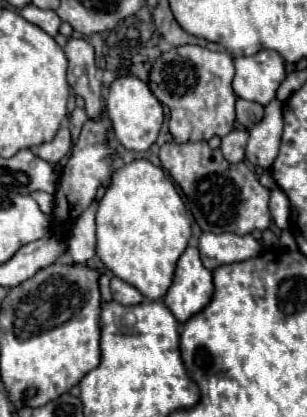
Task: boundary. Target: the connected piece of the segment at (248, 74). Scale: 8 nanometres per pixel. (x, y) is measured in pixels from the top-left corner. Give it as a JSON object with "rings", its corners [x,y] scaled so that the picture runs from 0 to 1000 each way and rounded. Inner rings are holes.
{"rings":[[[857,118],[824,137],[765,137],[759,218],[772,233],[870,252],[915,194],[928,189],[928,156],[902,122]]]}

